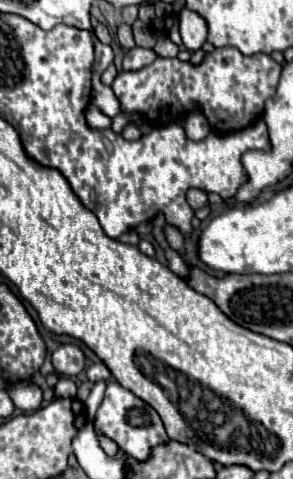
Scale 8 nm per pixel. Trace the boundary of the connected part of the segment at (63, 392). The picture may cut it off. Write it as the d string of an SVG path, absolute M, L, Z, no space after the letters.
M59 377L54 391L58 398L76 398L77 386L70 378Z

